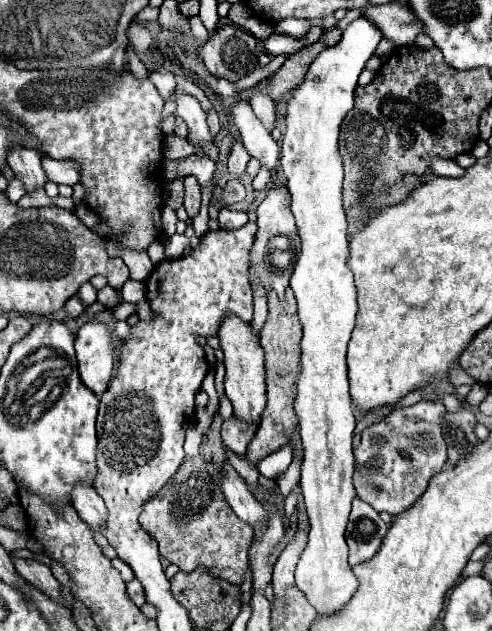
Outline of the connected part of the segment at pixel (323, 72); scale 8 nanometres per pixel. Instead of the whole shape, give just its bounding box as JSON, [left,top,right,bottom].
[280,16,382,614]

